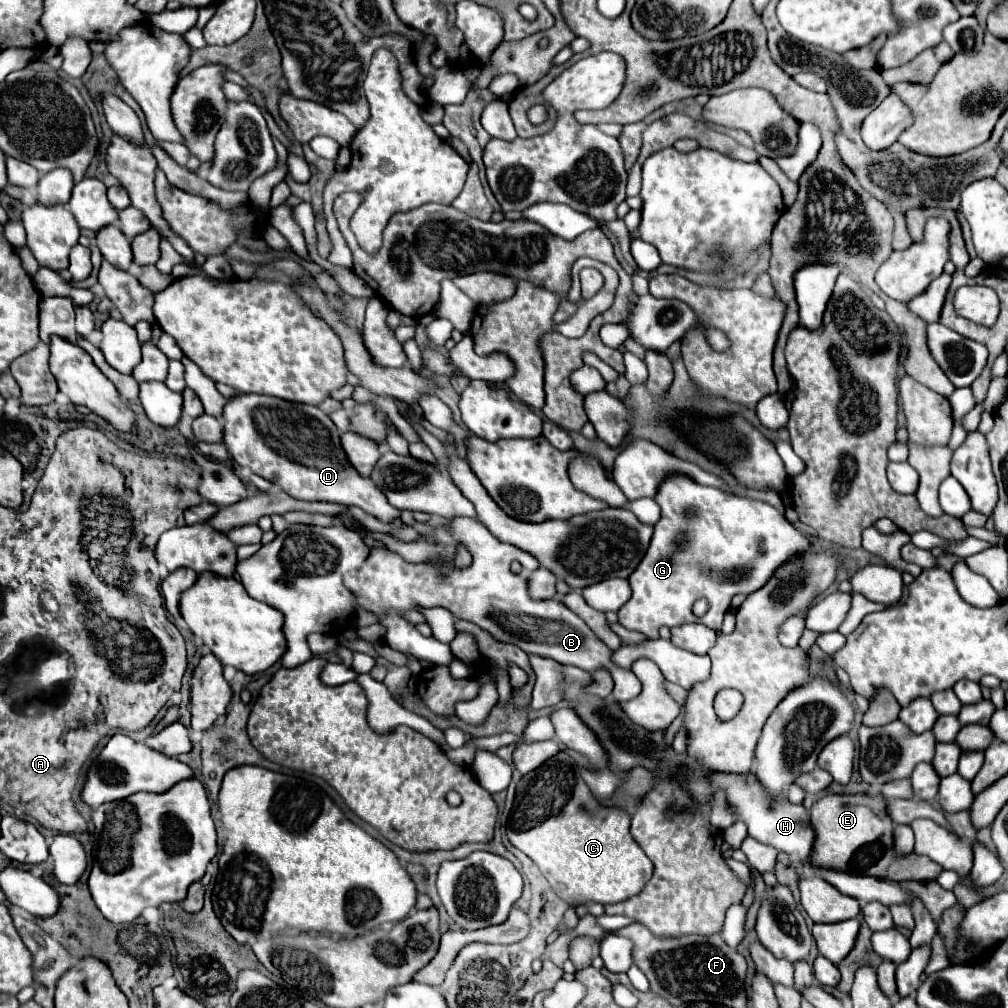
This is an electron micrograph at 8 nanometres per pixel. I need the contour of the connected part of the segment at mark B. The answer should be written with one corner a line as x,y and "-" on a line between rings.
457,517
451,521
451,535
461,541
473,555
473,563
465,569
457,569
453,563
443,565
443,561
423,561
409,563
399,553
371,547
369,557
357,569
345,575
345,587
353,591
357,605
379,617
379,625
387,627
383,639
395,651
409,653
417,659
427,659
434,665
448,665
454,659
449,644
437,641
433,636
423,637
413,623
409,623
403,613
417,607
445,607
458,618
470,621
489,632
499,641
513,643
529,655
549,657
557,663
575,665
585,671
607,669
615,681
613,697
617,701
631,701
641,693
641,681
631,669
615,667
611,663
611,649
559,599
533,599
529,595
527,577
511,571
511,561
539,565
539,561
513,545
505,545
495,539
483,523
475,519

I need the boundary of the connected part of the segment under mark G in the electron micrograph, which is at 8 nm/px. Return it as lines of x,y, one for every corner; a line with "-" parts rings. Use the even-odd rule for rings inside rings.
683,475
667,477
661,483
655,501
661,507
661,519
655,525
655,533
645,557
629,575
633,597
619,609
619,623
629,631
643,633
647,639
659,639
659,627
677,627
697,621
713,627
713,631
719,631
723,615
731,607
733,595
749,595
757,591
767,583
775,569
783,565
785,559
804,553
811,547
809,539
803,537
775,507
763,501
729,495
717,487
697,485
-
697,599
707,599
709,603
709,609
703,617
693,615
693,603

